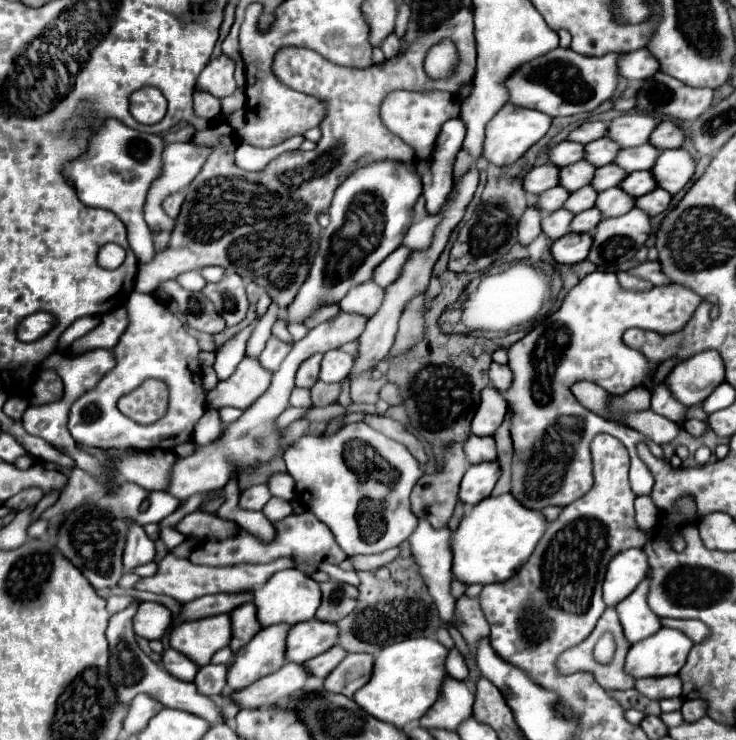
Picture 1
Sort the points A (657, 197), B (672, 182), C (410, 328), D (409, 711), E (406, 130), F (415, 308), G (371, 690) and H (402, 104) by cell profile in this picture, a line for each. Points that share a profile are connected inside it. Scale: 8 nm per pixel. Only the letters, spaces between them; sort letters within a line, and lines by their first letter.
A
B
C F
D G
E H

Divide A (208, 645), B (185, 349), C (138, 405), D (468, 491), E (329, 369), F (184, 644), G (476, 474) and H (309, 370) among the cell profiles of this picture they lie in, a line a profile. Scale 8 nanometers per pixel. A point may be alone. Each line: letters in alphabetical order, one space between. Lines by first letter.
A F
B
C
D G
E
H

